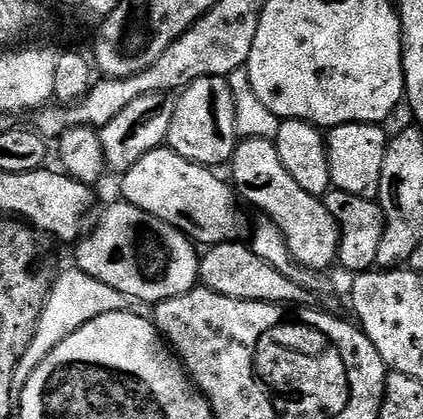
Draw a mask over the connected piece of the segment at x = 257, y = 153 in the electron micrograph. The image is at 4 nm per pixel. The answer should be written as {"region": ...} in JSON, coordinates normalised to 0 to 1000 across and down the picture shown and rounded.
{"region":[[[570,332],[560,353],[551,358],[548,399],[546,437],[558,463],[577,482],[582,475],[593,492],[610,494],[619,516],[650,527],[650,537],[674,568],[693,625],[707,635],[730,637],[738,647],[775,649],[775,637],[797,628],[797,530],[783,518],[783,508],[773,508],[766,482],[752,468],[726,461],[707,451],[707,442],[697,442],[697,422],[688,422],[688,413],[678,413],[678,403],[660,384],[652,339],[643,332]]]}

